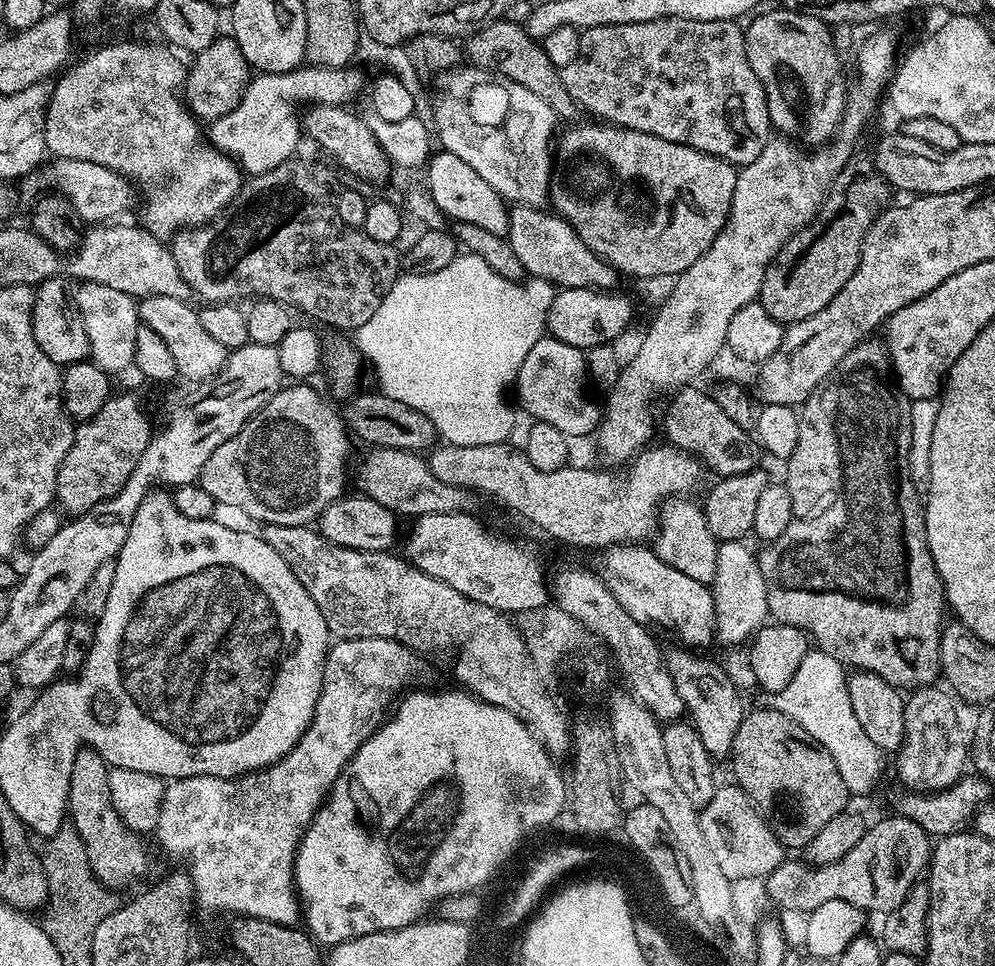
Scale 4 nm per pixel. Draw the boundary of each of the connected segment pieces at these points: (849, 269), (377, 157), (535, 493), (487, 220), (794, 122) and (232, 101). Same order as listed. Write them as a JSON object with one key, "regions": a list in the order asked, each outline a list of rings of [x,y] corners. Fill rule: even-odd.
{"regions":[[[[840,218],[832,230],[812,248],[808,258],[800,264],[796,274],[790,280],[786,292],[774,290],[774,270],[767,270],[764,275],[758,302],[775,321],[782,325],[796,324],[812,317],[834,300],[842,287],[850,280],[857,269],[859,258],[856,257],[856,234],[850,230],[850,218]]],[[[313,104],[307,109],[308,113],[303,113],[302,128],[308,136],[324,152],[329,152],[346,171],[352,176],[357,176],[360,180],[376,180],[379,176],[384,176],[390,169],[388,155],[378,146],[378,138],[374,138],[372,125],[367,119],[362,120],[356,113],[351,112],[351,107],[339,104]]],[[[505,442],[503,444],[487,444],[486,446],[458,446],[457,444],[448,444],[447,446],[437,447],[435,451],[427,457],[430,470],[434,474],[434,478],[438,478],[442,482],[446,482],[450,486],[458,486],[459,488],[468,488],[471,492],[477,494],[483,494],[485,492],[488,496],[493,496],[496,500],[501,500],[508,508],[513,508],[518,515],[524,520],[529,520],[536,528],[541,528],[548,536],[553,536],[560,544],[573,544],[576,548],[597,548],[597,550],[603,550],[614,544],[640,544],[648,535],[651,537],[658,528],[658,517],[662,512],[662,505],[664,501],[671,500],[673,498],[683,497],[685,494],[692,494],[696,488],[696,483],[700,480],[700,472],[702,473],[702,465],[695,456],[690,455],[688,452],[683,452],[681,448],[673,448],[671,444],[667,442],[661,442],[661,444],[653,443],[651,446],[644,449],[642,452],[636,453],[634,459],[623,469],[624,476],[611,476],[608,472],[595,472],[595,467],[589,467],[586,469],[574,469],[570,467],[562,467],[556,470],[550,470],[549,472],[543,472],[538,470],[537,466],[534,466],[533,462],[530,462],[530,458],[525,455],[523,451],[518,447],[511,448],[511,443]]],[[[433,151],[428,157],[426,169],[434,202],[449,221],[480,226],[493,234],[507,237],[509,205],[496,193],[494,186],[489,186],[467,162],[458,158],[458,154]]],[[[784,8],[778,9],[777,12],[764,12],[761,16],[758,15],[753,15],[747,21],[749,24],[746,24],[744,45],[746,58],[764,87],[768,117],[773,129],[781,137],[804,146],[827,144],[839,129],[846,103],[844,68],[840,65],[841,53],[833,43],[833,33],[829,25],[825,24],[819,15],[812,13],[811,16],[808,12],[787,12]]],[[[221,35],[206,50],[195,53],[193,60],[196,61],[188,72],[188,81],[182,84],[184,103],[192,115],[201,122],[211,122],[230,114],[242,102],[250,79],[250,69],[238,42],[231,35]]]]}

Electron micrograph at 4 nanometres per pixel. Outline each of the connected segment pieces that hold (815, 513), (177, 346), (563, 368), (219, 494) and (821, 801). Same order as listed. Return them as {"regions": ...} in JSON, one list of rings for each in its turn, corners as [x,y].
{"regions":[[[[859,347],[850,350],[850,354],[846,354],[846,358],[842,358],[842,362],[838,362],[835,370],[829,374],[825,380],[818,385],[814,390],[814,394],[810,394],[810,398],[805,400],[802,407],[799,409],[798,415],[800,425],[798,426],[798,446],[794,446],[794,454],[790,454],[790,458],[786,461],[788,468],[788,477],[786,483],[790,490],[790,498],[792,499],[792,517],[790,518],[790,526],[786,526],[786,530],[782,530],[782,534],[777,540],[765,543],[764,549],[759,549],[756,561],[762,570],[762,578],[766,582],[766,602],[768,603],[768,615],[775,623],[785,624],[786,626],[794,626],[798,630],[805,632],[809,636],[811,643],[817,649],[826,654],[830,654],[830,658],[834,658],[838,663],[847,666],[852,670],[862,672],[873,672],[878,674],[885,680],[886,683],[894,685],[895,688],[901,690],[915,690],[924,688],[928,685],[935,685],[941,679],[942,673],[940,670],[940,633],[942,631],[941,621],[936,621],[936,616],[940,616],[946,612],[946,601],[944,599],[944,583],[940,580],[938,570],[934,566],[934,558],[928,549],[926,542],[926,530],[924,529],[924,509],[922,507],[922,496],[918,493],[918,485],[910,478],[910,466],[908,465],[908,455],[910,454],[910,401],[899,387],[894,383],[893,377],[890,375],[890,364],[887,359],[881,360],[860,360],[862,354]]],[[[166,294],[146,296],[139,301],[140,322],[150,326],[150,330],[158,330],[166,341],[166,346],[174,358],[174,366],[178,366],[178,377],[183,380],[203,382],[211,380],[222,370],[228,360],[229,348],[220,345],[209,332],[202,327],[200,313],[187,300],[166,298]]],[[[547,334],[534,342],[514,381],[515,395],[516,392],[520,395],[519,407],[524,407],[533,421],[549,423],[564,436],[592,436],[599,429],[602,408],[592,401],[588,388],[590,381],[585,369],[585,353]]],[[[292,382],[281,387],[280,391],[274,394],[274,398],[270,398],[270,402],[266,402],[266,406],[262,406],[262,410],[258,410],[258,414],[254,414],[254,418],[250,418],[250,422],[246,422],[246,426],[242,426],[238,434],[234,434],[234,438],[222,442],[222,446],[218,446],[214,454],[210,454],[210,459],[207,460],[198,483],[214,497],[217,505],[224,507],[225,504],[228,508],[237,508],[238,511],[245,512],[250,519],[260,520],[261,525],[308,526],[319,521],[322,510],[326,510],[326,506],[330,506],[332,502],[345,495],[347,488],[344,487],[350,484],[350,476],[348,480],[348,451],[352,448],[351,442],[348,441],[350,432],[345,425],[343,415],[339,411],[335,412],[310,385],[311,383],[308,382]]],[[[768,706],[758,712],[749,711],[744,721],[738,726],[738,734],[734,734],[734,746],[730,757],[735,783],[748,796],[753,806],[765,820],[771,823],[773,831],[785,849],[802,850],[830,822],[830,818],[838,818],[840,812],[849,807],[850,794],[846,790],[846,782],[842,782],[842,774],[838,774],[838,766],[834,766],[834,758],[816,741],[811,740],[786,714]]]]}

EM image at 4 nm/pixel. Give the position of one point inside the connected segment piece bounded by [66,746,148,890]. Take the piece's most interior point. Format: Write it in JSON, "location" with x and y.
{"location":[117,856]}

